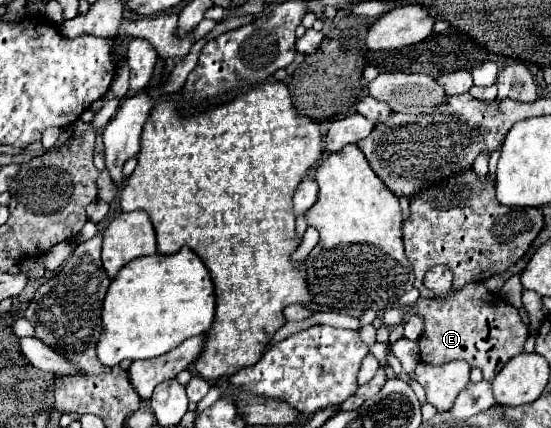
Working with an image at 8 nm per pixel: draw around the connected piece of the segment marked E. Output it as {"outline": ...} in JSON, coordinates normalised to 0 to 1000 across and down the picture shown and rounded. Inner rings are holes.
{"outline":[[[871,659],[849,664],[838,678],[828,678],[809,696],[759,696],[759,706],[748,715],[748,729],[762,734],[773,752],[770,776],[759,794],[766,846],[806,850],[817,841],[846,841],[853,855],[875,864],[878,888],[893,888],[907,869],[915,846],[922,846],[922,836],[944,827],[947,808],[958,790],[958,762],[944,748],[940,720],[922,710],[907,687],[886,682],[882,668]]]}

